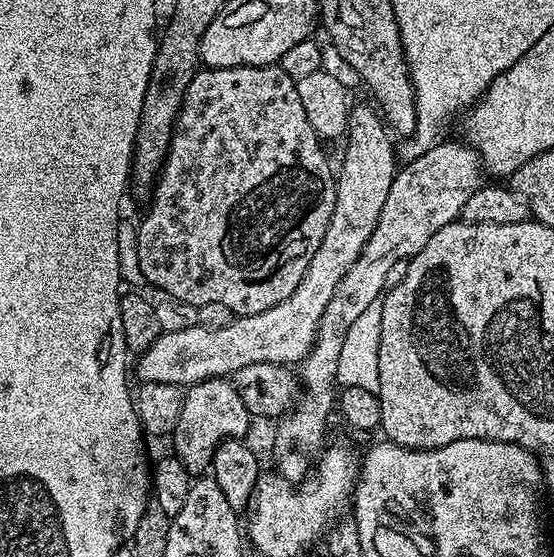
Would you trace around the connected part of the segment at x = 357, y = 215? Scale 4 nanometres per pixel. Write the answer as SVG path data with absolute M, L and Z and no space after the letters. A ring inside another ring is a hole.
M369 102L367 103L354 103L349 108L348 138L350 137L350 144L346 147L347 159L342 163L342 172L339 170L336 175L338 188L336 205L328 229L324 233L324 241L320 241L320 249L316 249L300 285L296 285L296 289L284 301L272 305L272 309L264 309L264 313L255 315L231 318L230 323L224 325L224 329L208 329L199 325L192 329L163 331L147 351L141 352L137 356L138 375L142 383L189 385L233 376L234 372L244 369L244 365L256 365L257 363L298 365L314 348L314 340L318 338L320 317L324 317L324 309L328 309L328 301L332 301L340 281L348 273L348 269L352 269L356 257L360 257L360 249L364 249L368 237L372 237L372 229L376 229L380 209L384 209L388 189L392 189L392 181L396 174L396 162L394 163L396 147L394 151L393 145L390 144L391 132L381 114Z

